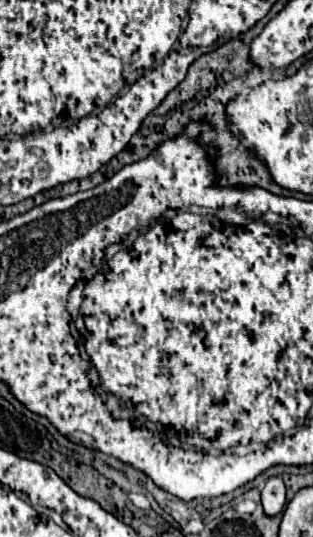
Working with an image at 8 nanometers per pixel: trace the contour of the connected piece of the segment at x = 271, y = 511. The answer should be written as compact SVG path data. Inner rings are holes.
M270 476L262 488L262 506L268 516L276 516L286 504L286 486L280 476Z

